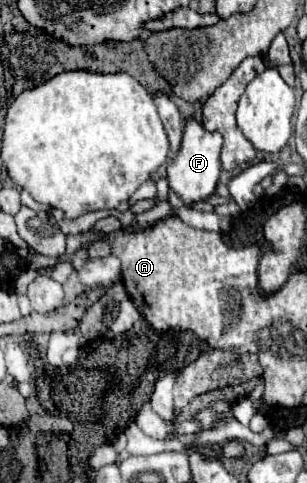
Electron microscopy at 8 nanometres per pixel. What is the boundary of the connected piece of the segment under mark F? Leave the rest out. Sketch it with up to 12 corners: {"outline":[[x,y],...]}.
{"outline":[[187,119],[167,165],[185,205],[205,201],[219,181],[223,137]]}

